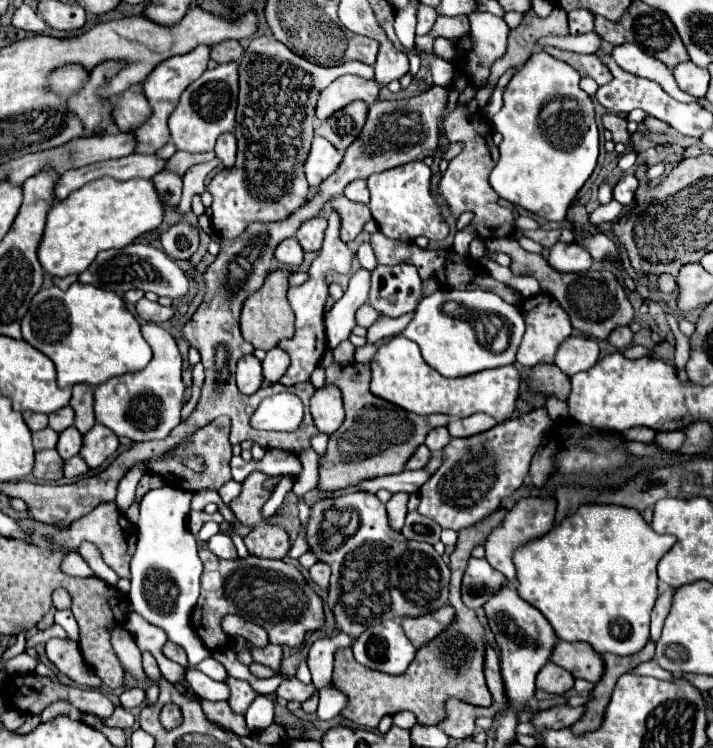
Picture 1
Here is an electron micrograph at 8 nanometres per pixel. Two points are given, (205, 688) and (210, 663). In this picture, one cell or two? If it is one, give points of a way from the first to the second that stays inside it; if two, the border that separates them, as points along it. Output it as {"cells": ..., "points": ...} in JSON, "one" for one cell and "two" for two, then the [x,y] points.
{"cells":"two","points":[[196,668],[196,670],[199,670],[201,673],[204,673],[213,681],[226,682]]}

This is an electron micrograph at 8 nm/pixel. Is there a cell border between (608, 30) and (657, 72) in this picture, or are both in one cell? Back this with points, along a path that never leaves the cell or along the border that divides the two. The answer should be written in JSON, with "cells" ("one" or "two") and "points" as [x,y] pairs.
{"cells":"two","points":[[615,46],[634,43],[645,53],[656,57],[672,70]]}

